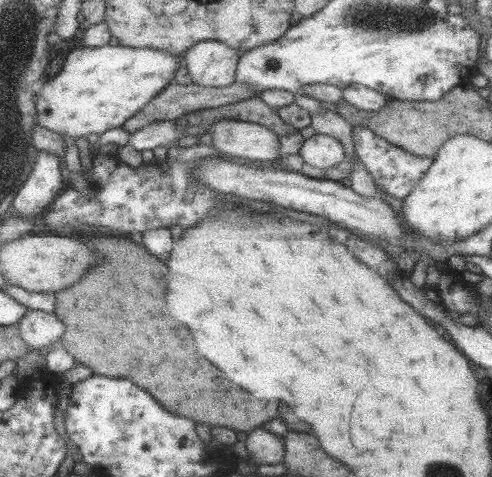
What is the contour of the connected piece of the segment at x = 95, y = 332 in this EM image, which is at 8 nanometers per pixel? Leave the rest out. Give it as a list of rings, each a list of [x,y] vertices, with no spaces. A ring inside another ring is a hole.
[[[103,227],[91,229],[89,236],[87,234],[71,235],[75,238],[81,236],[79,240],[95,250],[101,258],[101,262],[93,266],[91,270],[87,270],[87,274],[83,274],[83,278],[79,278],[75,286],[60,290],[59,294],[55,293],[57,296],[55,312],[67,324],[67,332],[61,336],[58,345],[71,352],[71,357],[76,362],[90,368],[93,374],[107,378],[127,378],[130,382],[135,382],[137,386],[145,388],[165,410],[179,414],[179,416],[187,416],[193,422],[207,422],[207,424],[232,428],[235,432],[249,432],[261,426],[265,421],[277,417],[279,414],[277,402],[273,402],[273,408],[271,408],[271,402],[263,402],[263,400],[257,402],[255,398],[251,398],[249,392],[231,384],[217,368],[213,368],[207,360],[195,354],[195,342],[191,342],[191,334],[183,330],[179,322],[171,322],[171,318],[163,314],[163,294],[165,294],[165,282],[161,276],[163,264],[157,258],[153,258],[142,244],[135,244],[124,238],[123,234],[111,232]],[[171,390],[175,392],[173,400],[169,396]],[[187,400],[191,404],[191,410],[187,410],[185,406]]]

